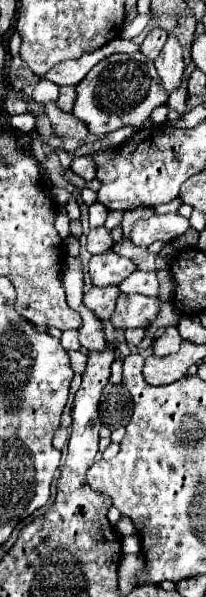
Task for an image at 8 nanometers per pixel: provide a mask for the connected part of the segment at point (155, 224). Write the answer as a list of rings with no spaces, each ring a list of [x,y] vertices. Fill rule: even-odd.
[[[153,214],[147,220],[139,220],[131,230],[131,242],[137,246],[149,246],[155,240],[173,240],[189,230],[189,220],[175,214]]]

